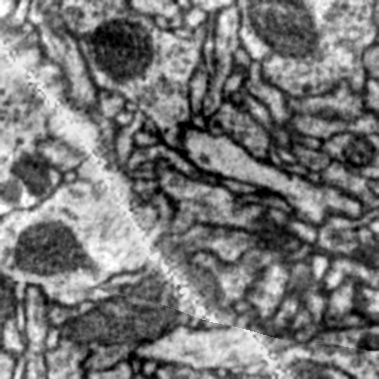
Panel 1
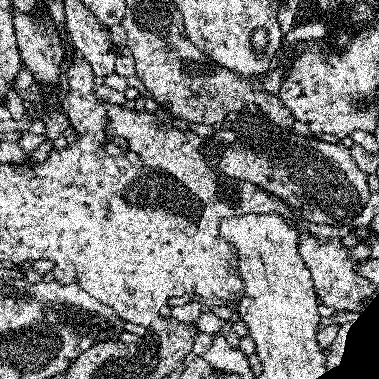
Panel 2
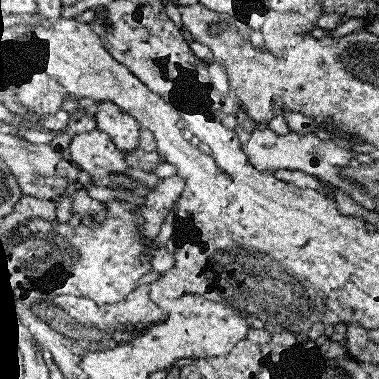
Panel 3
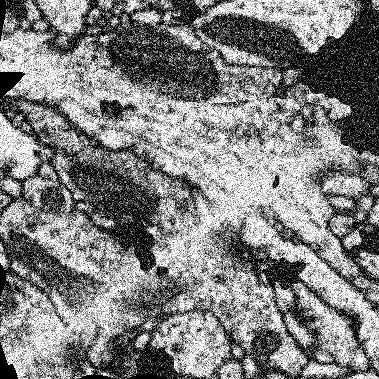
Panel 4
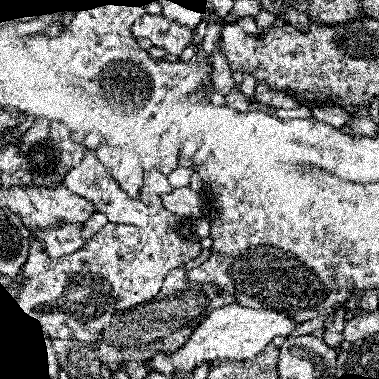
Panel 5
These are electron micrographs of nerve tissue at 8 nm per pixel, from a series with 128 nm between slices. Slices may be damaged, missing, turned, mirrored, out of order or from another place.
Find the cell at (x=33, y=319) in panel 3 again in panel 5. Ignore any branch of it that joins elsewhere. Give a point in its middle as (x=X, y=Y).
(x=123, y=341)

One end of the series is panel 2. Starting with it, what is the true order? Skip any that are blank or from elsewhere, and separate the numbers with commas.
2, 4, 3, 5, 1

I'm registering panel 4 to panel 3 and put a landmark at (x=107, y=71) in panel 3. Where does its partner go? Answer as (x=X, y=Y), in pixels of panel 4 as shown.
(x=375, y=294)

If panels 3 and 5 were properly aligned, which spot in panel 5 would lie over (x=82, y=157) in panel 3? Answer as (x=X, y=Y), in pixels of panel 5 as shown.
(x=80, y=193)

